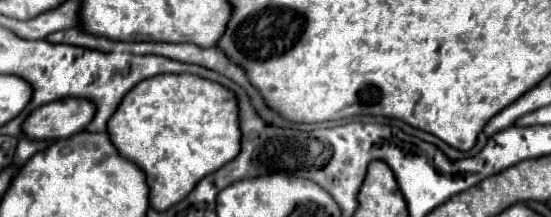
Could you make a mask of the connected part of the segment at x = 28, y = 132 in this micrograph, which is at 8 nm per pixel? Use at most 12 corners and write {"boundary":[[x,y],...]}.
{"boundary":[[64,98],[22,124],[30,140],[70,138],[94,116],[90,100]]}

